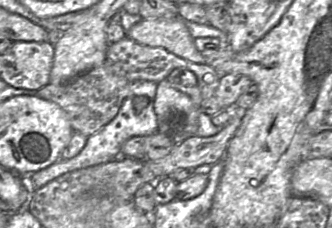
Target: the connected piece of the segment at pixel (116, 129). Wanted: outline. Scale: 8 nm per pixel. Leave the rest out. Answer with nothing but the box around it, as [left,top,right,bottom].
[27,80,158,191]

